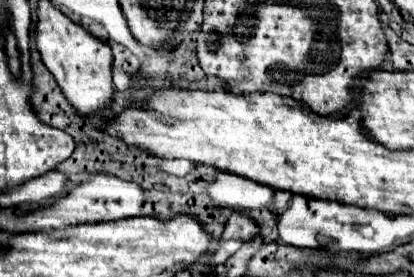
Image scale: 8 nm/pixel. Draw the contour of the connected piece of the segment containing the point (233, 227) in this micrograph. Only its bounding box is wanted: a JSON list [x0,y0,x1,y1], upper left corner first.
[222,210,260,242]

